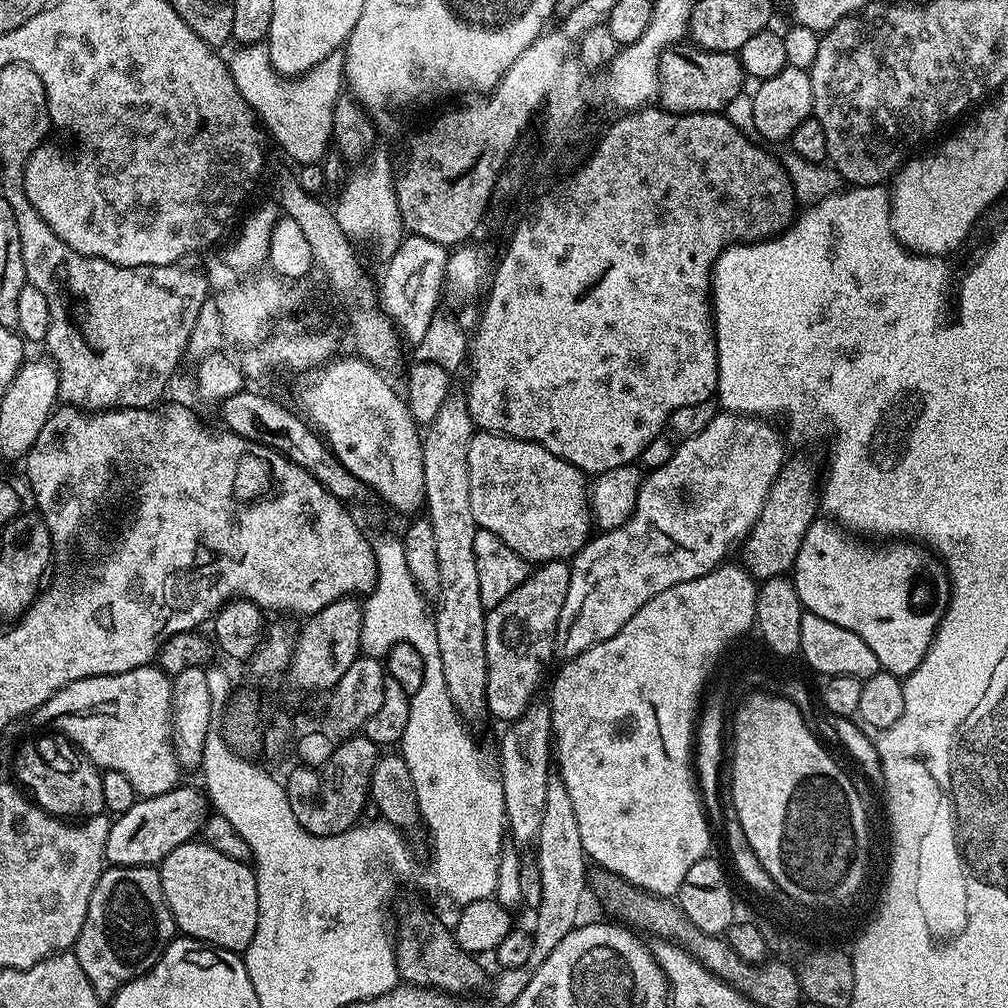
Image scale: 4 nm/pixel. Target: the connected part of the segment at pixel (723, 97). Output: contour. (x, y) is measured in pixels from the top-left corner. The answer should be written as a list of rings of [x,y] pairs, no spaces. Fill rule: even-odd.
[[[672,46],[660,55],[660,91],[658,93],[659,107],[665,112],[719,112],[723,113],[734,98],[744,91],[746,77],[744,67],[740,65],[740,57],[734,52],[711,52],[695,46]]]

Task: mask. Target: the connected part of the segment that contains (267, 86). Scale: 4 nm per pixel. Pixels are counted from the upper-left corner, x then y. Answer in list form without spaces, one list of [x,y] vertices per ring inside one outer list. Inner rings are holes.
[[[267,43],[246,44],[235,49],[227,66],[232,72],[234,86],[252,111],[259,123],[276,139],[276,144],[297,165],[319,164],[333,143],[332,123],[334,106],[342,94],[344,79],[344,58],[339,51],[330,53],[318,66],[301,76],[282,76],[270,62]]]

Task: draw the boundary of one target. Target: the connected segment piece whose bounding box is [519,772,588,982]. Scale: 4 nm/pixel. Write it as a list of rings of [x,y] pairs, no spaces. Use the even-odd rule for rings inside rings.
[[[549,773],[546,784],[545,809],[542,812],[542,823],[539,834],[534,841],[534,859],[541,875],[542,897],[539,906],[534,910],[536,920],[534,932],[530,934],[532,946],[520,968],[528,968],[532,964],[532,972],[528,972],[528,982],[550,956],[558,942],[573,931],[580,918],[580,904],[584,896],[584,886],[588,884],[587,856],[584,855],[578,820],[574,813],[574,804],[570,799],[566,784],[562,782],[559,773]]]

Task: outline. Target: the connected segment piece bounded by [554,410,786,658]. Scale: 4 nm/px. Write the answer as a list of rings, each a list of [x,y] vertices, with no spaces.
[[[717,411],[715,418],[701,433],[687,437],[683,441],[681,448],[677,447],[673,451],[672,457],[662,466],[651,469],[641,479],[640,487],[636,489],[636,505],[634,510],[626,518],[626,522],[622,522],[622,526],[611,530],[601,531],[600,536],[593,535],[588,543],[571,557],[570,567],[570,586],[566,590],[566,602],[562,602],[562,610],[560,617],[556,623],[556,646],[555,655],[560,658],[571,658],[577,656],[580,652],[585,652],[590,646],[594,646],[598,642],[610,638],[618,632],[630,620],[633,614],[642,607],[650,598],[657,596],[662,590],[668,590],[670,586],[678,586],[682,582],[690,582],[699,576],[705,576],[707,572],[711,572],[725,559],[724,551],[731,544],[739,545],[745,539],[748,533],[755,525],[759,514],[762,512],[763,504],[770,494],[771,486],[775,482],[776,476],[780,469],[786,463],[786,455],[784,456],[784,444],[780,441],[780,436],[771,428],[767,419],[758,416],[746,416],[738,412]]]

